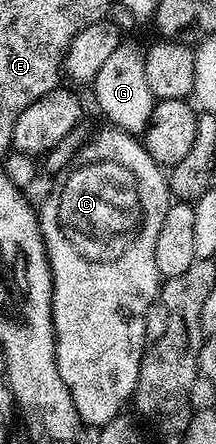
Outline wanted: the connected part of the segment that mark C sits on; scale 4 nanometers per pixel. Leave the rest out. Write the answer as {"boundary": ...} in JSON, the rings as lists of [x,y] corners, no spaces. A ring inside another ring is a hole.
{"boundary":[[[120,129],[101,131],[90,138],[85,146],[73,156],[71,166],[64,172],[63,177],[54,182],[51,193],[45,203],[40,204],[39,218],[41,221],[41,236],[45,242],[45,252],[49,254],[49,271],[53,275],[53,333],[57,336],[57,364],[59,377],[67,385],[71,393],[71,401],[75,401],[75,409],[82,423],[86,425],[104,425],[120,416],[121,406],[132,400],[133,390],[137,384],[141,357],[147,350],[145,343],[145,318],[149,315],[149,306],[159,299],[162,277],[155,265],[155,240],[159,237],[159,229],[163,226],[163,217],[171,202],[171,194],[164,170],[154,161],[140,138],[129,135]]]}

